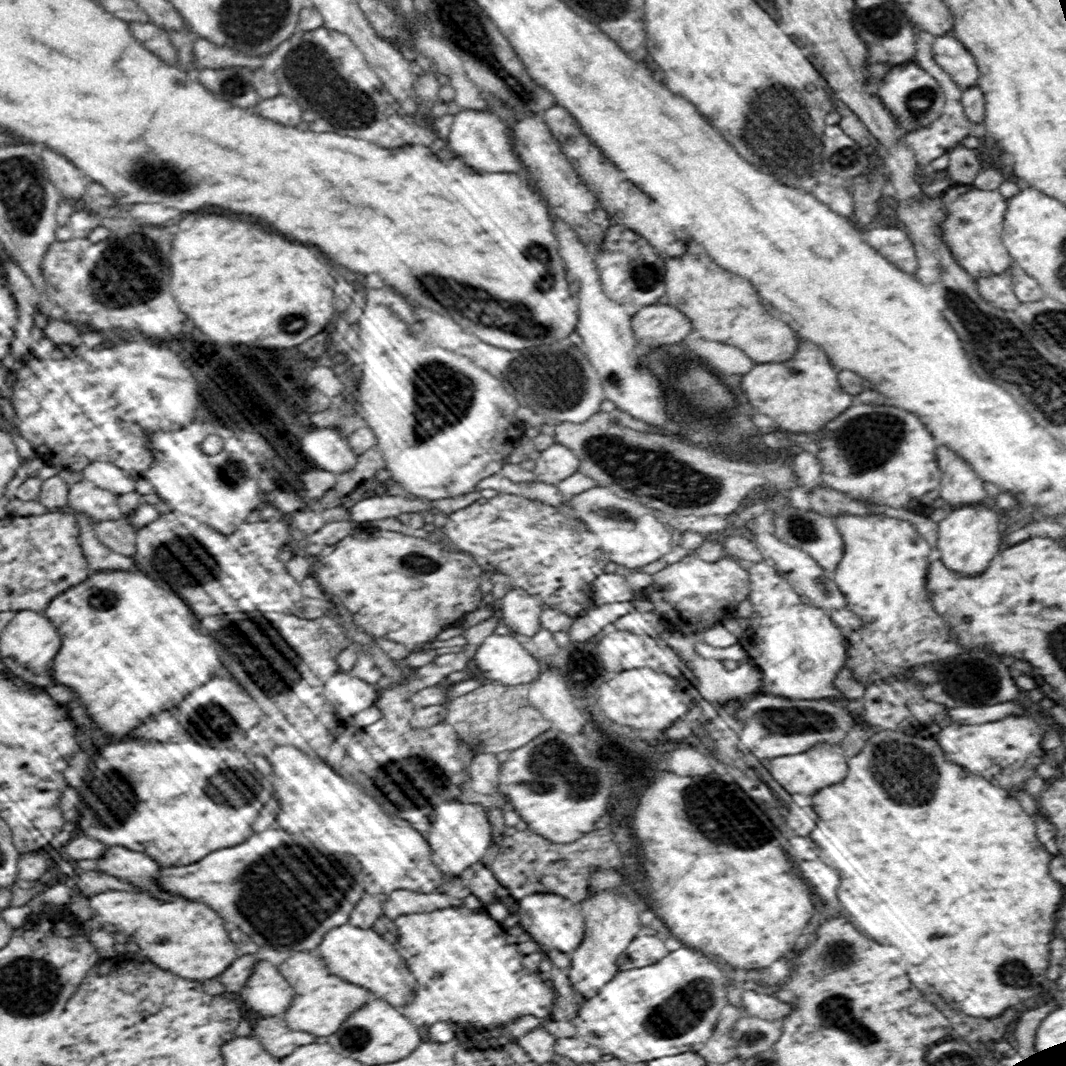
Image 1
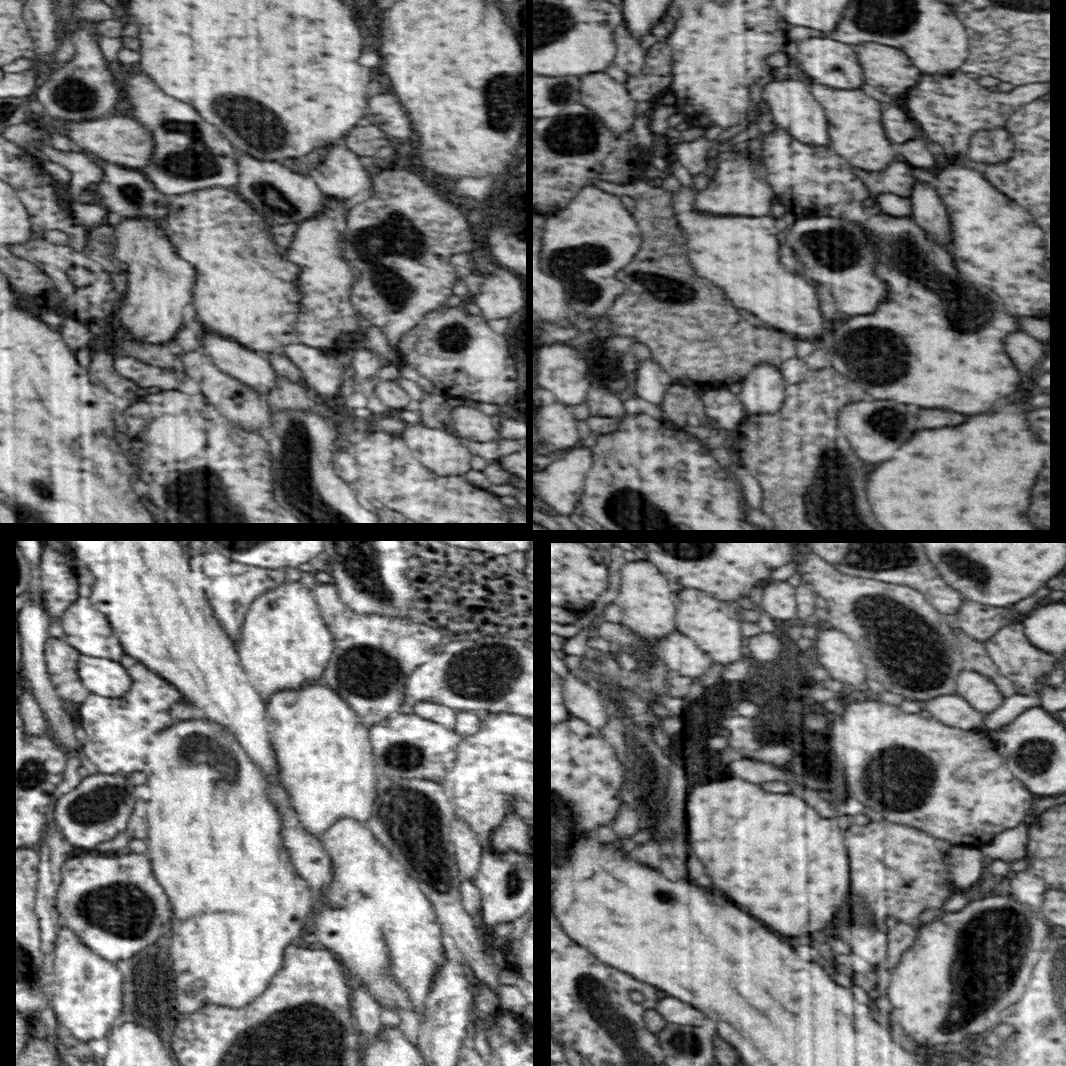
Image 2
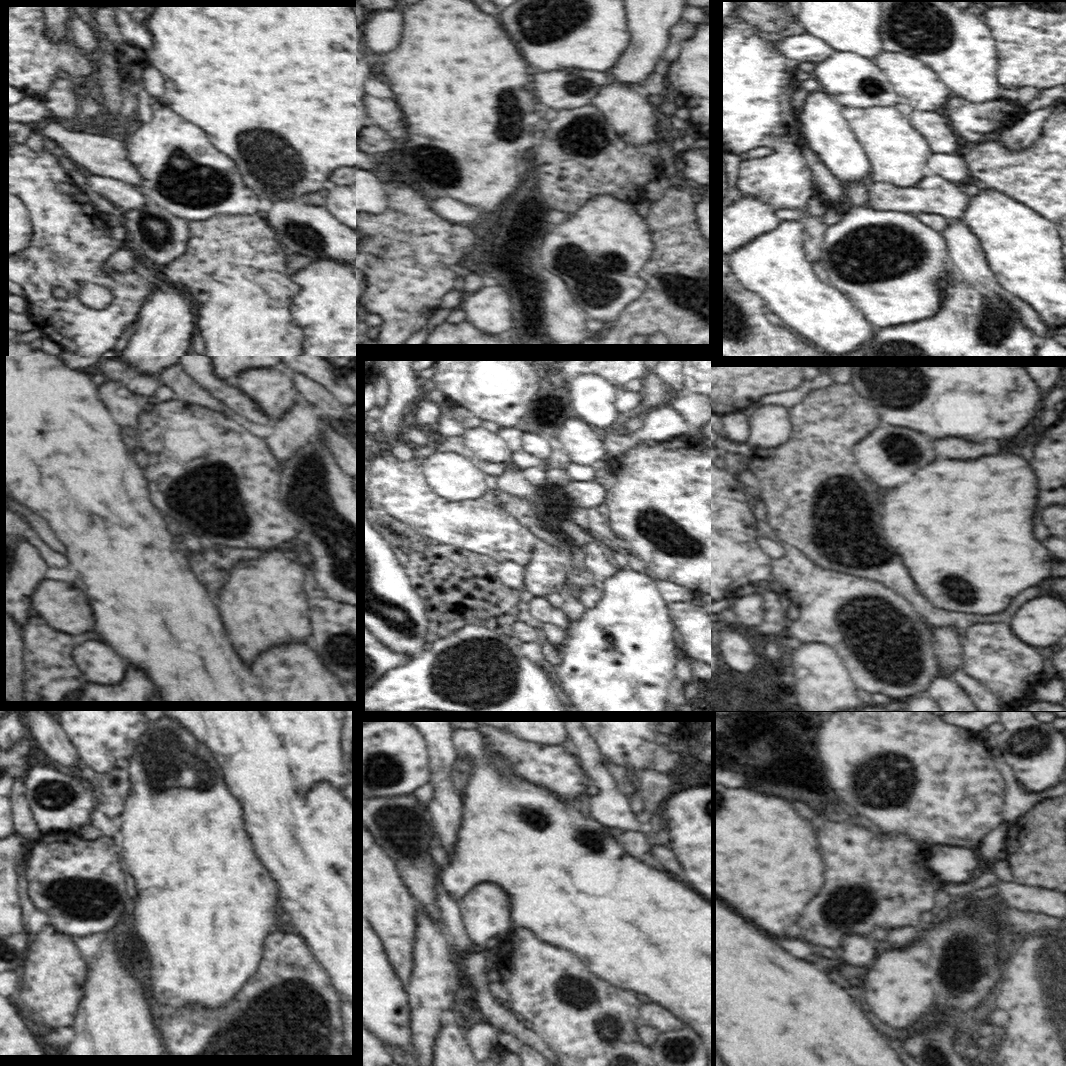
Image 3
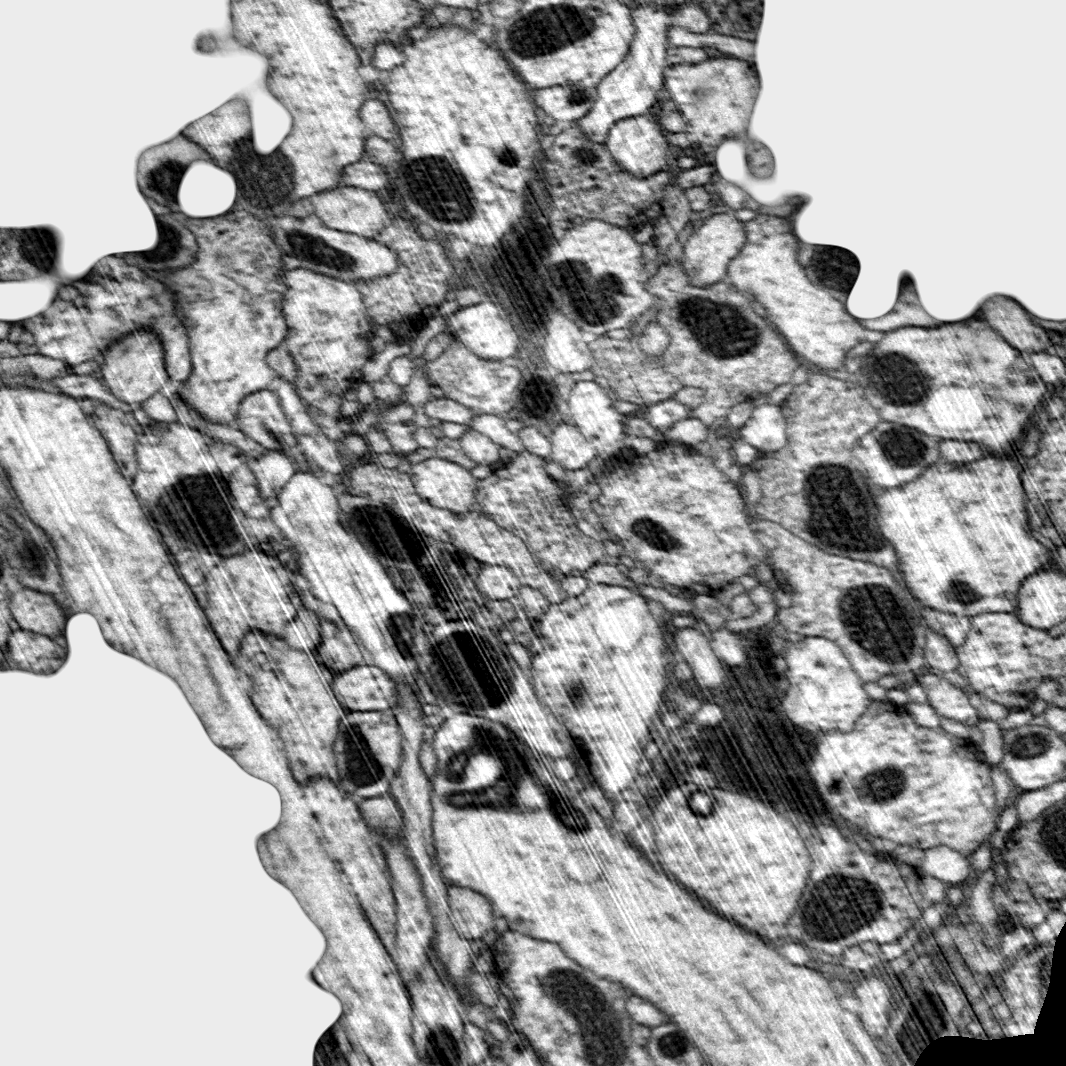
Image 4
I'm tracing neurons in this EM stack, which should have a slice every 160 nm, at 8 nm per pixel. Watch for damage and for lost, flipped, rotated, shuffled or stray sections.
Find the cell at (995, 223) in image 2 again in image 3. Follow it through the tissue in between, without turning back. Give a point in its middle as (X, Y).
(1026, 252)

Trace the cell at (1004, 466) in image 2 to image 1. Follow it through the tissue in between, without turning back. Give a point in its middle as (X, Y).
(130, 649)

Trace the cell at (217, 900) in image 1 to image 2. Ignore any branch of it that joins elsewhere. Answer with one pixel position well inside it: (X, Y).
(835, 252)

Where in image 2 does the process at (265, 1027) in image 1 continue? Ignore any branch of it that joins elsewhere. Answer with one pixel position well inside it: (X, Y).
(900, 128)

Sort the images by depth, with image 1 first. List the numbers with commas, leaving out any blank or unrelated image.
1, 4, 3, 2

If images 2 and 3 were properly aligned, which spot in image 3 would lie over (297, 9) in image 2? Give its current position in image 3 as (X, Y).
(313, 26)

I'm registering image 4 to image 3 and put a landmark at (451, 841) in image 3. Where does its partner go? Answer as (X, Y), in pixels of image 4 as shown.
(444, 831)

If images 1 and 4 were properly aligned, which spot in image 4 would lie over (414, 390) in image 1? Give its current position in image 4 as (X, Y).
(600, 707)

